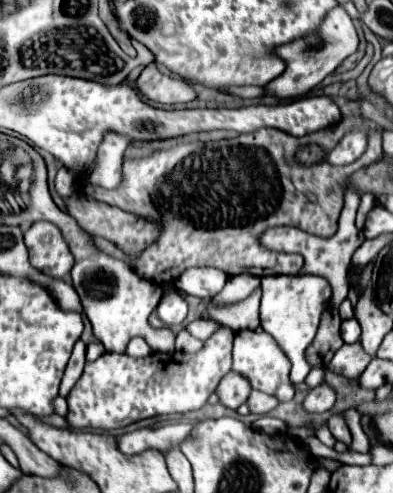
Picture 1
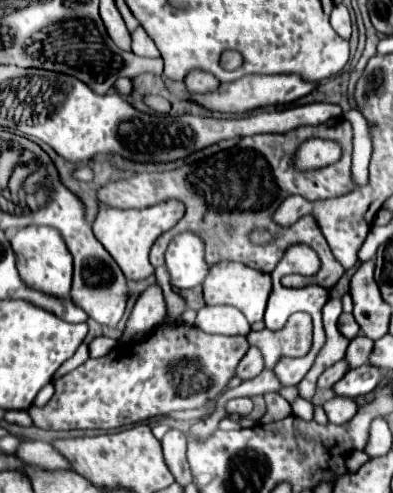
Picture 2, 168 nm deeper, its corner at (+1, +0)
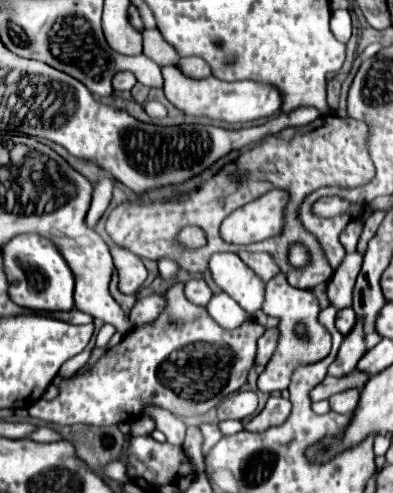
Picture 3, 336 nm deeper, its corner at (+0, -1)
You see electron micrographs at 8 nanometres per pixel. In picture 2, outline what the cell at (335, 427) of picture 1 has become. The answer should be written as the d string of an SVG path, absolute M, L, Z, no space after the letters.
M333 397L323 405L323 409L331 423L343 425L357 413L357 403L349 397Z

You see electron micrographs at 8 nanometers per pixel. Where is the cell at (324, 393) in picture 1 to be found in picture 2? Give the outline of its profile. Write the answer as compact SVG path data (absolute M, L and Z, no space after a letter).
M341 359L341 361L337 361L335 365L331 365L321 377L319 377L319 387L333 387L345 373L349 371L349 363L347 363L347 359Z

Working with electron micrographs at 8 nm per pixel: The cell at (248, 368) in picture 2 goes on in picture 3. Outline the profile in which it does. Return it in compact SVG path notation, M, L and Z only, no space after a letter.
M268 328L262 338L258 340L258 350L256 350L256 366L266 366L274 348L276 348L276 336L278 330L276 328Z

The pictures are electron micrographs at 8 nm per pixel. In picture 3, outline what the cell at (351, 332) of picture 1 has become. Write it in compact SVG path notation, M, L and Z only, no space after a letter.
M352 308L340 310L338 316L336 316L336 328L340 330L340 334L348 336L354 326L356 326L356 314L354 314L354 310Z

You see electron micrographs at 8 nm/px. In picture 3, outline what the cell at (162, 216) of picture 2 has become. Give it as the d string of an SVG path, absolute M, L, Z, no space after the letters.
M118 244L110 246L110 254L114 258L114 266L116 266L116 272L120 276L120 284L118 284L120 290L124 294L134 294L148 278L148 272L146 272L142 258L136 256L134 252L130 252L128 248L118 246Z

